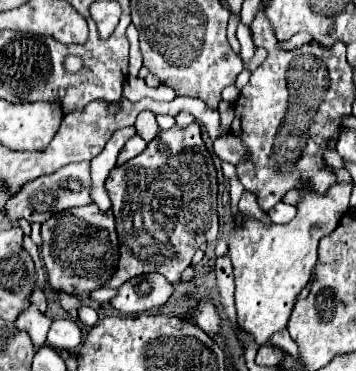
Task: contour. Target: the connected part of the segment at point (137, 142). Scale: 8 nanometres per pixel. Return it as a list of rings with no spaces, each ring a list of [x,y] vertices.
[[[135,134],[135,136],[133,136],[130,140],[127,140],[127,143],[125,144],[125,146],[123,146],[123,150],[119,152],[116,166],[121,166],[128,160],[131,160],[133,156],[141,154],[141,152],[145,150],[145,146],[147,146],[147,142],[145,142],[145,140],[141,138],[141,136]]]

